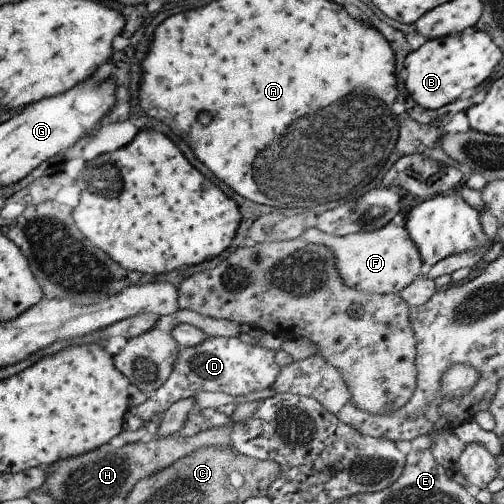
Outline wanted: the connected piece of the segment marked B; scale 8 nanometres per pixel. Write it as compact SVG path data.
M473 28L454 36L428 39L418 50L408 53L404 60L404 82L410 101L424 109L436 110L460 98L464 90L474 93L474 88L489 80L496 64L502 60L500 49L488 34Z

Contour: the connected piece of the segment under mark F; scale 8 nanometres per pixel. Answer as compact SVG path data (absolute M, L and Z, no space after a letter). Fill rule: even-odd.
M392 221L372 232L350 233L344 236L328 234L319 228L308 228L302 238L308 243L324 245L330 249L344 284L368 294L399 293L425 271L419 249L406 225L396 226Z

